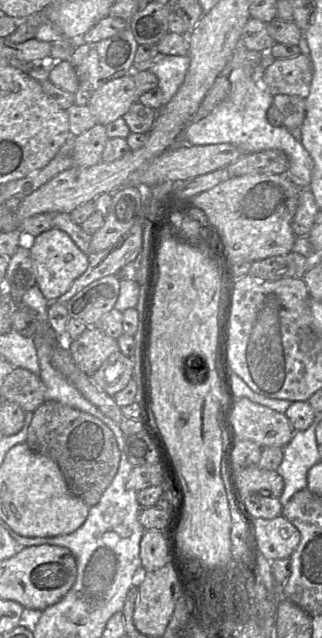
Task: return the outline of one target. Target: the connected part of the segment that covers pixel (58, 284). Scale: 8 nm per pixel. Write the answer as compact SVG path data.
M52 228L29 239L28 248L36 268L37 286L49 302L54 302L66 293L89 265L89 256L77 247L66 232L59 228Z

